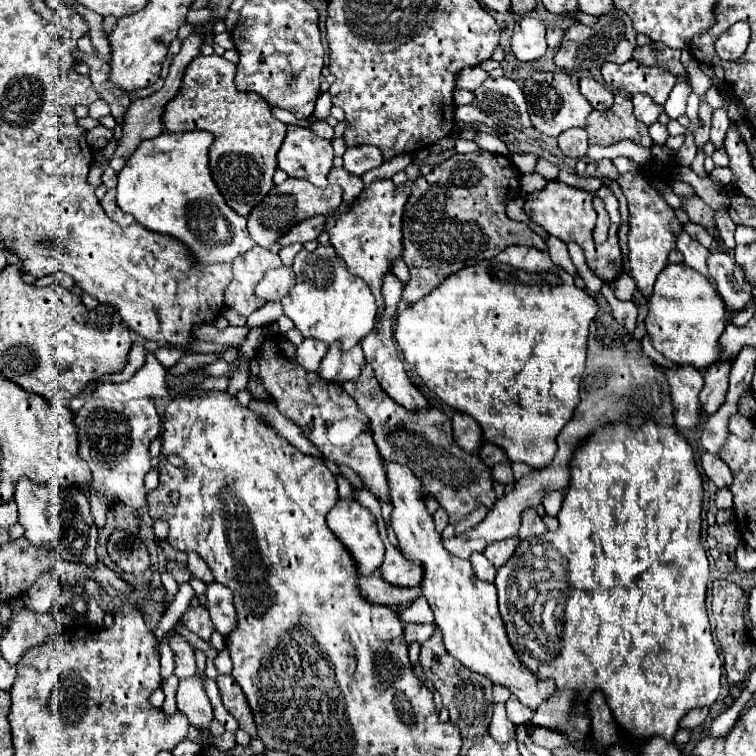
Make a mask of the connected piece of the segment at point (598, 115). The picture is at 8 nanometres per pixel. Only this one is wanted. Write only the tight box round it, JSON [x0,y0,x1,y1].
[588,91,652,147]

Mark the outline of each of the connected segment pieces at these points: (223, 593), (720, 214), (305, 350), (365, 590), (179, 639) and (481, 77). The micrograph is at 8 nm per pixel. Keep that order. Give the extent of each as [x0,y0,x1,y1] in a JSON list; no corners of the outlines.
[[204,583,238,637],[715,209,736,251],[296,339,328,371],[358,575,420,607],[170,635,196,679],[456,67,488,91]]

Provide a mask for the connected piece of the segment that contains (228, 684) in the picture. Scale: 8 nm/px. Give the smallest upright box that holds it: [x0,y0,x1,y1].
[216,675,258,737]

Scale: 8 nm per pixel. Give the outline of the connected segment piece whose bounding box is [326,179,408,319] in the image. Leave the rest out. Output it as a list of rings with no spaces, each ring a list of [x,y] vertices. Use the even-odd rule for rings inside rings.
[[[390,179],[378,181],[378,183],[372,183],[370,189],[362,191],[362,195],[350,205],[348,213],[338,215],[334,221],[328,221],[328,227],[326,227],[332,247],[336,249],[338,257],[346,263],[348,271],[368,281],[378,305],[376,319],[384,315],[382,281],[386,275],[392,273],[394,261],[400,259],[404,253],[402,213],[404,213],[406,201],[408,201],[408,195],[402,189],[394,187]]]

